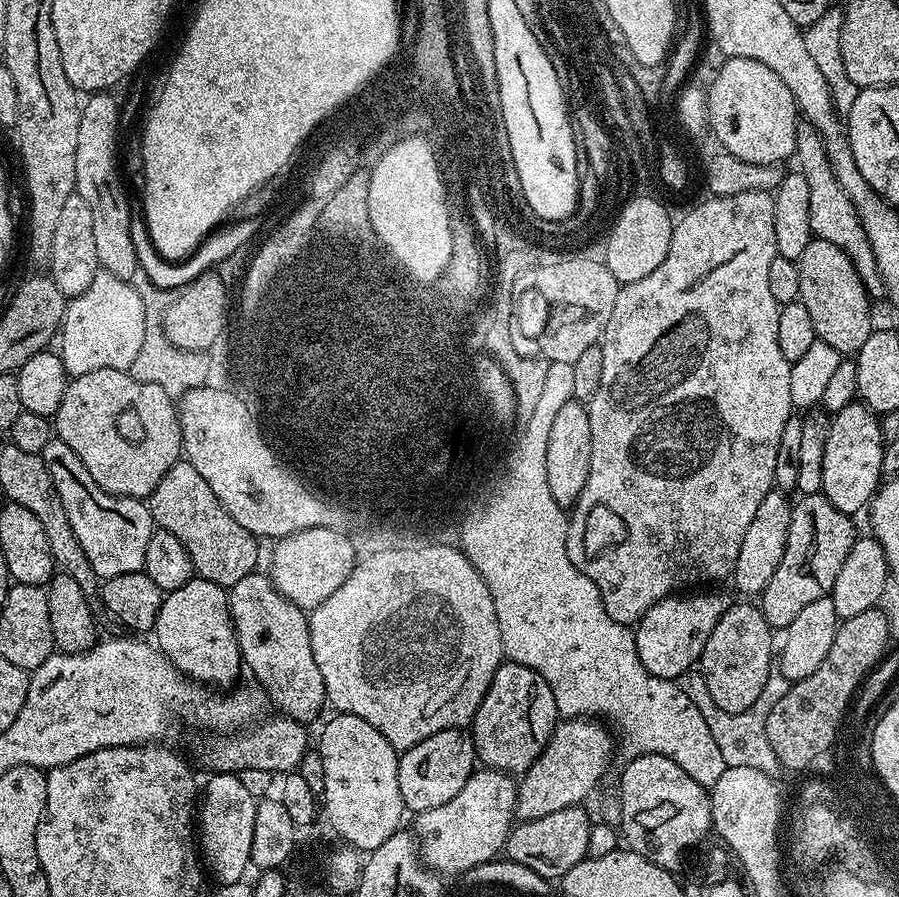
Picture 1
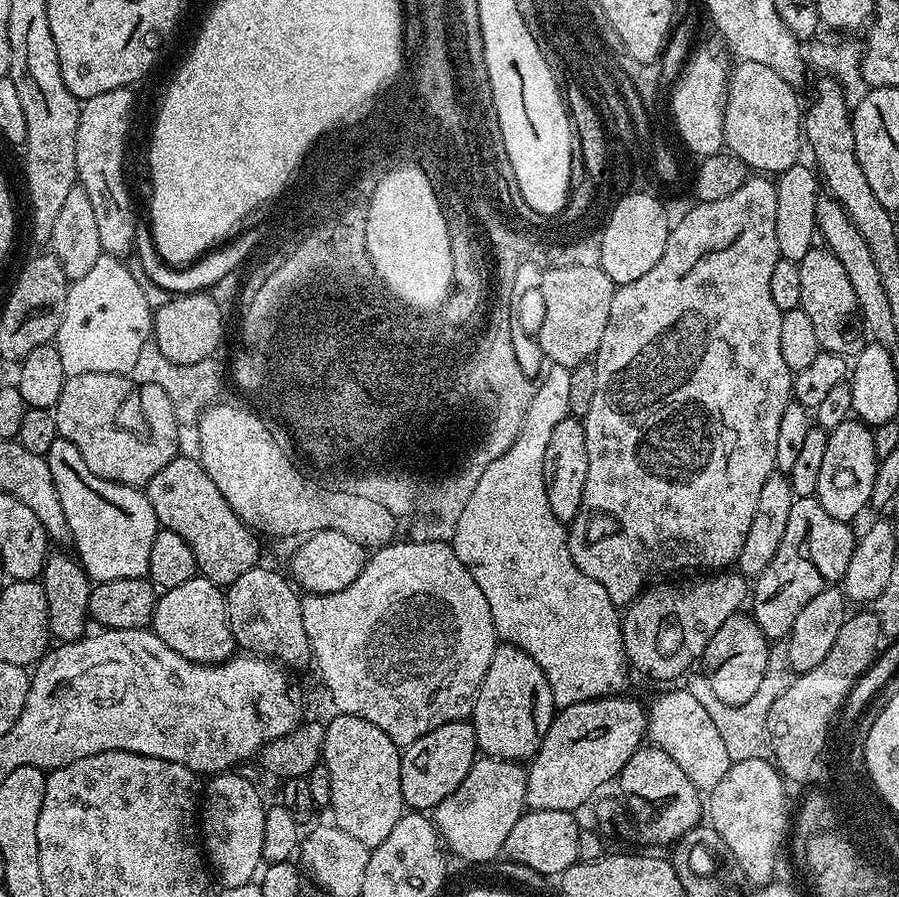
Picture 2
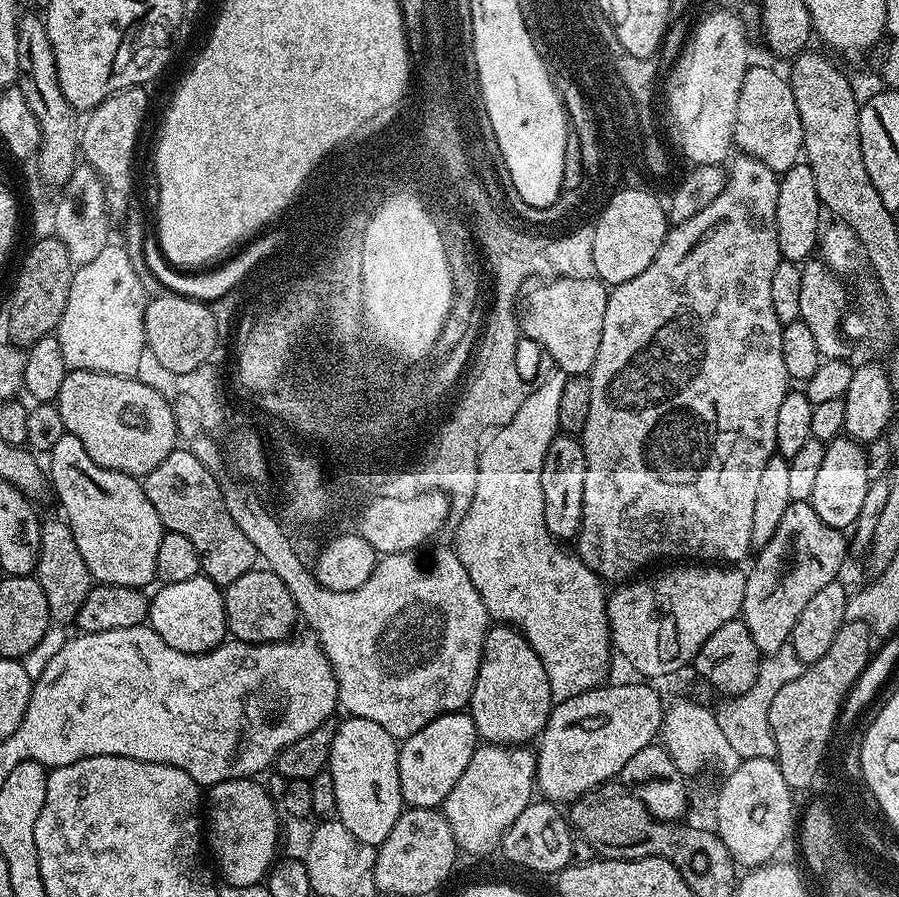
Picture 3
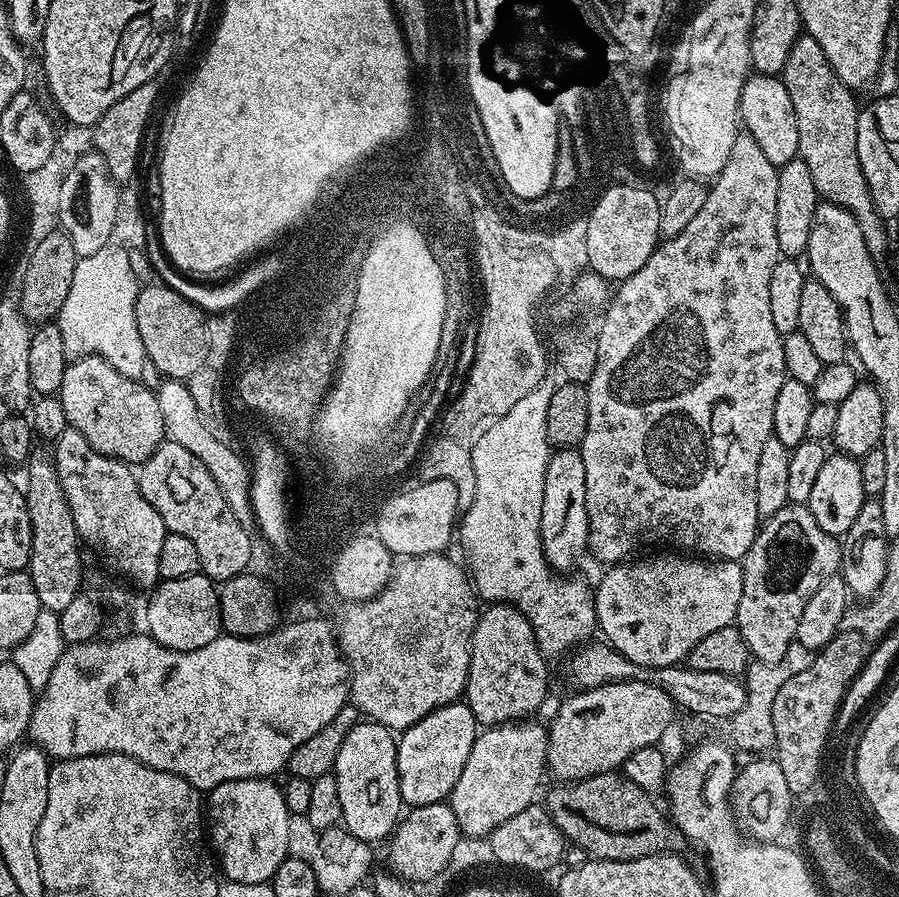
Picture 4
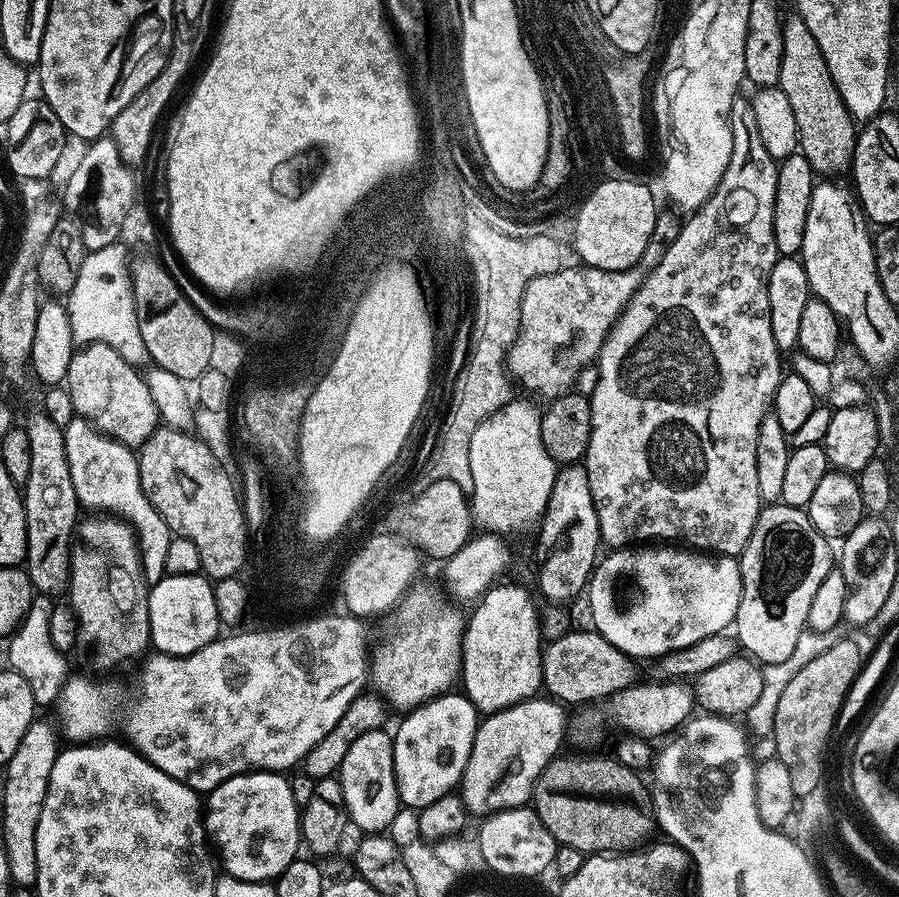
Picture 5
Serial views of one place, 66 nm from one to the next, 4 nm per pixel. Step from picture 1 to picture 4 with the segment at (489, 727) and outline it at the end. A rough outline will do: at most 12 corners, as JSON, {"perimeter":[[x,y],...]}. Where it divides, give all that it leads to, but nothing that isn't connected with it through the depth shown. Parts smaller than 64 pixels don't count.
{"perimeter":[[489,603],[464,696],[477,725],[523,721],[548,696],[528,619]]}

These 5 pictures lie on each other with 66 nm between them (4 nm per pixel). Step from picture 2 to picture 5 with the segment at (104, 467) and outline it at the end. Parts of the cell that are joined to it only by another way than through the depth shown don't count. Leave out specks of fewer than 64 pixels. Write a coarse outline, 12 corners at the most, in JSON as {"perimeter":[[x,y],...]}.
{"perimeter":[[94,343],[70,358],[76,416],[139,449],[161,423],[148,381]]}

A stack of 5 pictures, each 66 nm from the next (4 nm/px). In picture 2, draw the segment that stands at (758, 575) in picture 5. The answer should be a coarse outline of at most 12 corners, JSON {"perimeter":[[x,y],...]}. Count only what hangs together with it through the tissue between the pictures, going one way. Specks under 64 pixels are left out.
{"perimeter":[[815,496],[795,497],[750,614],[783,641],[843,581],[858,539]]}

